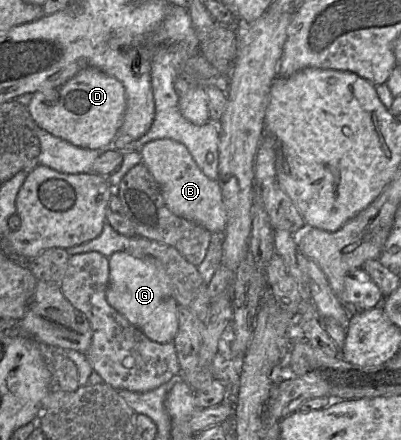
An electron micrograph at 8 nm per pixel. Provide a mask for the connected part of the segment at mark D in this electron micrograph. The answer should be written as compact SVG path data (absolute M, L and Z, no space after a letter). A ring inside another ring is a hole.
M86 68L63 85L34 93L28 110L35 123L77 147L101 149L118 136L126 110L124 85L97 68Z

